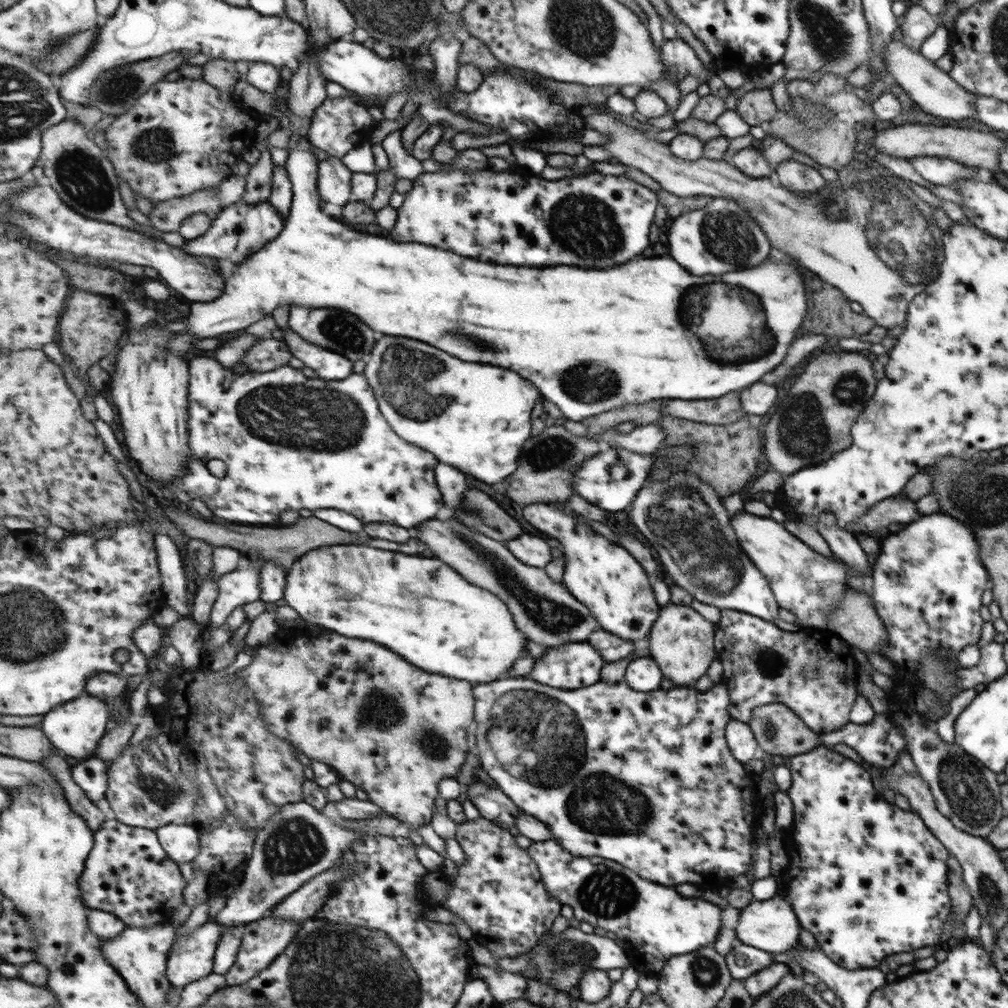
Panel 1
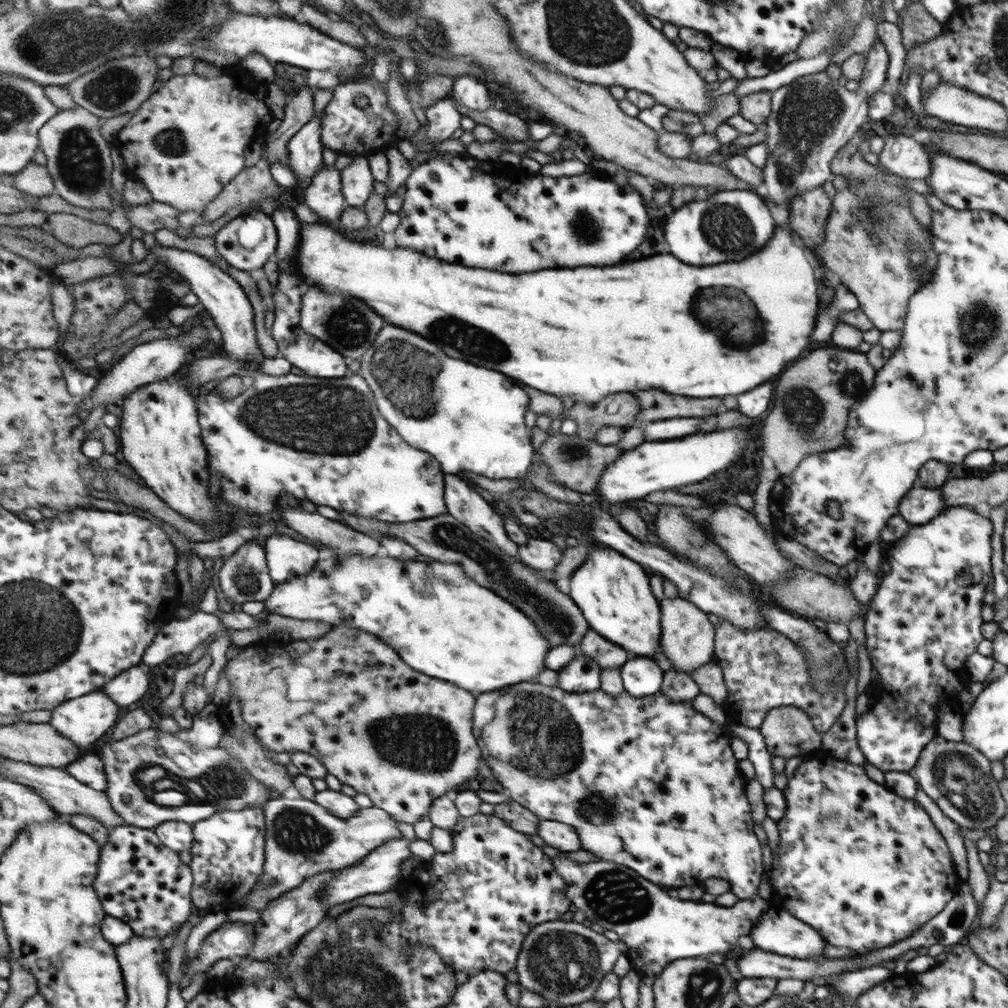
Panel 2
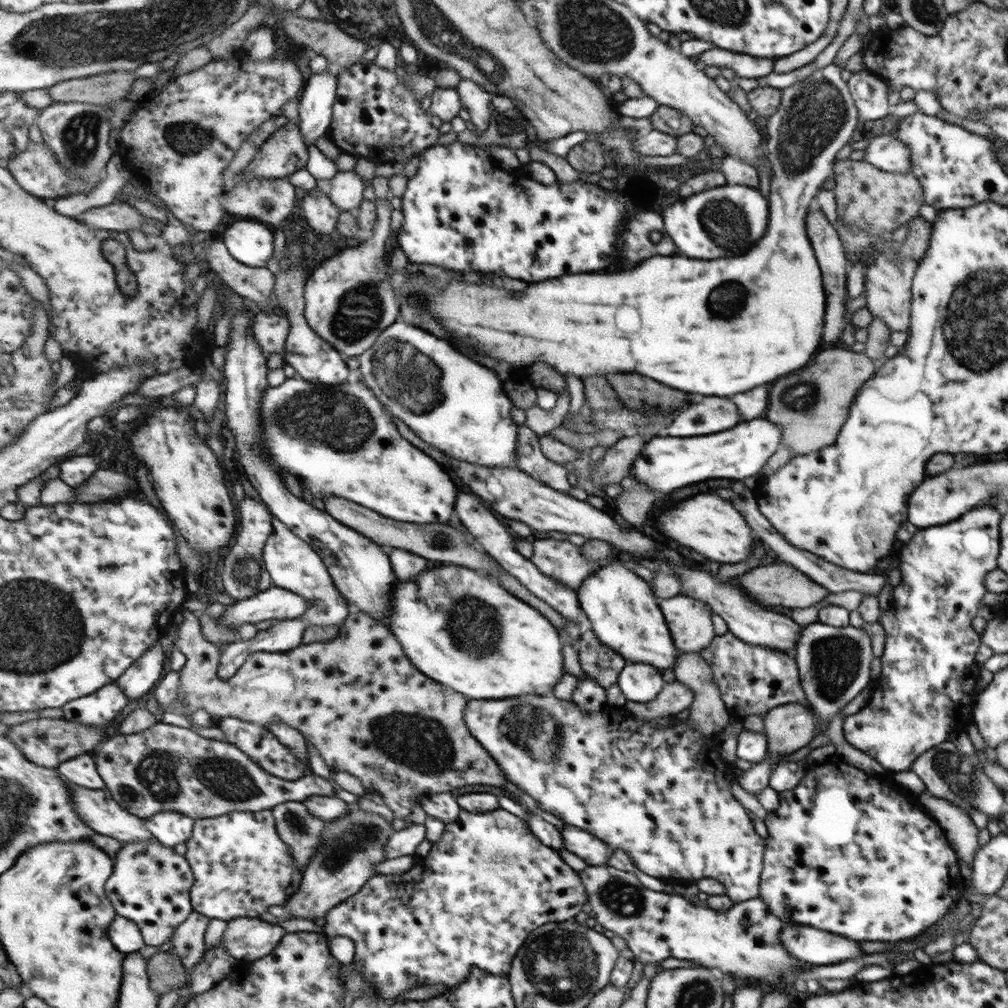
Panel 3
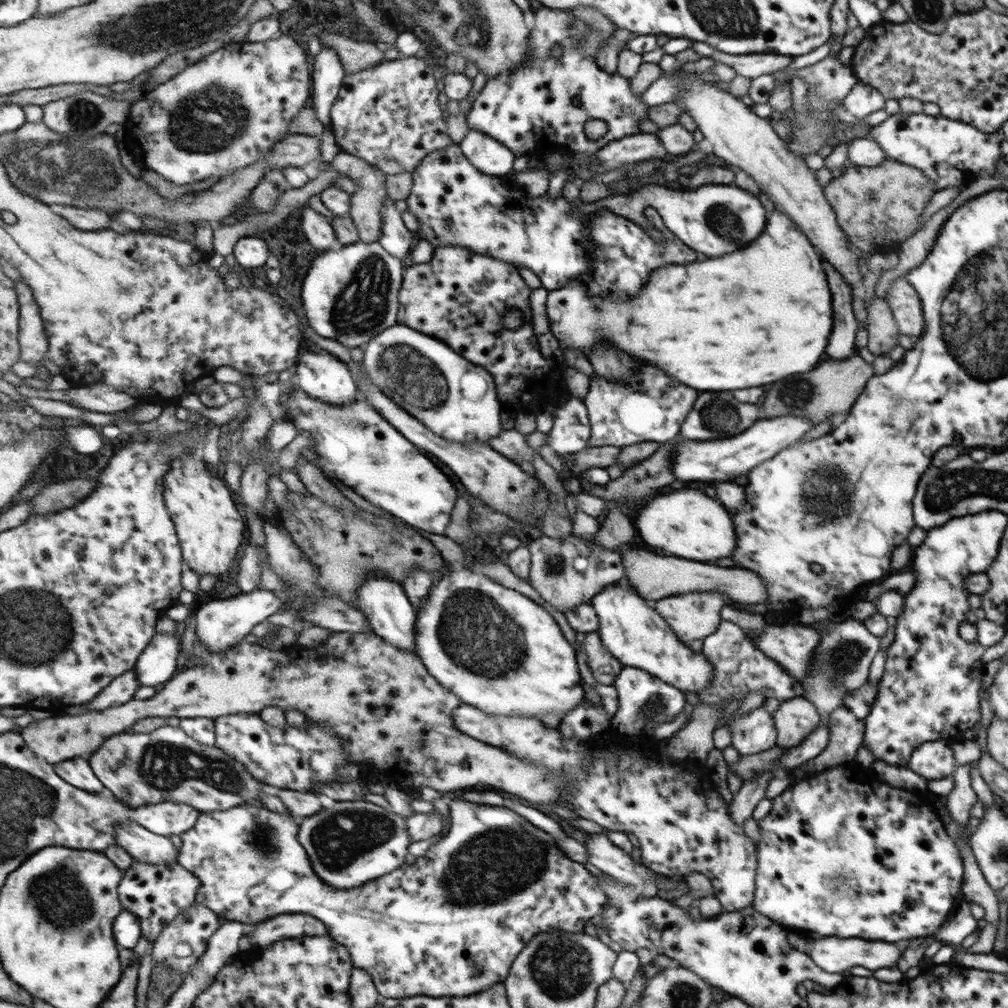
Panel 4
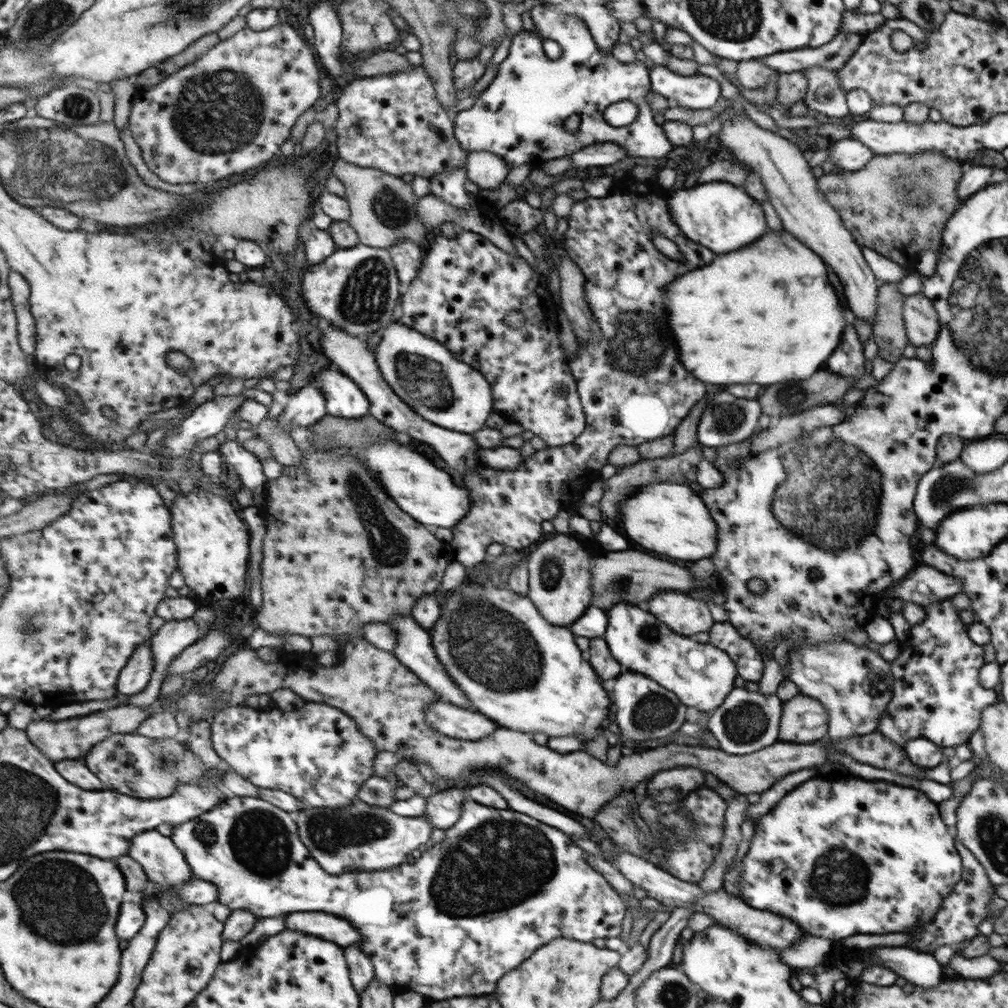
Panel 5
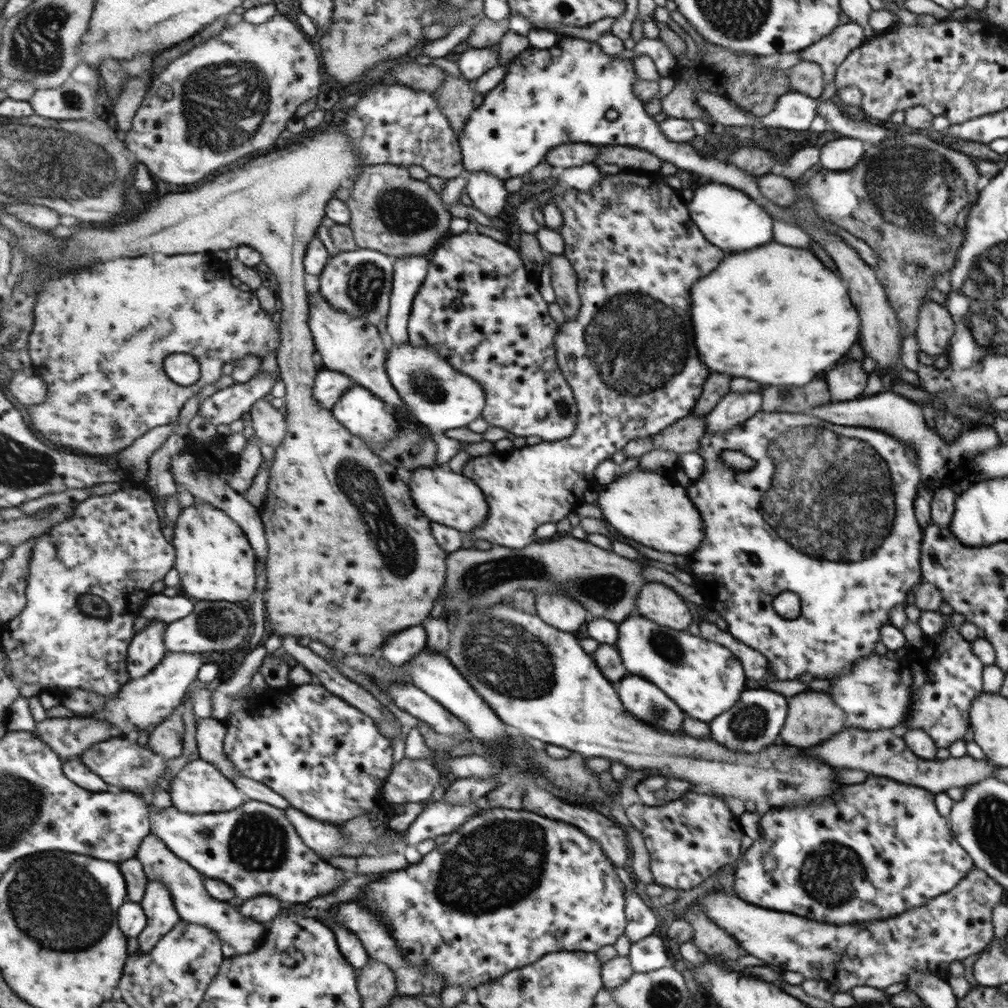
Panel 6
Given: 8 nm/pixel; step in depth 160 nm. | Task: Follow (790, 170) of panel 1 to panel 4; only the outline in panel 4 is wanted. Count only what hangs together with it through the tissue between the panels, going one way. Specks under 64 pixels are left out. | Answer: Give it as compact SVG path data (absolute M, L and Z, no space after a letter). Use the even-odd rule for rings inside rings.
M823 259L823 268L827 268L827 280L831 280L831 292L835 292L835 332L831 333L831 344L827 344L827 356L831 360L845 360L853 357L857 348L853 344L859 322L851 312L850 286L844 278Z

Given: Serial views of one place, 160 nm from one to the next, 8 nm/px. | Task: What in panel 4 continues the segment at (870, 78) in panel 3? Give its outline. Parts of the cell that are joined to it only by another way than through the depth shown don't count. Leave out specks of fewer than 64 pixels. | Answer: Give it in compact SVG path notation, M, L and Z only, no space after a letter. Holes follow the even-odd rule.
M857 81L845 98L842 98L843 110L851 117L863 118L871 112L881 110L884 105L883 96L872 86Z

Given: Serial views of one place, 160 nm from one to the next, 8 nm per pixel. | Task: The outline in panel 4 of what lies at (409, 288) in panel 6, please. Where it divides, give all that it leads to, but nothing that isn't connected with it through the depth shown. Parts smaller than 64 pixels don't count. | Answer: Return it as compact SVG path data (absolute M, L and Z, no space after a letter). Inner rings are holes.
M386 200L383 207L384 227L382 238L378 240L393 256L409 263L411 250L417 240L416 234L405 224L402 214L395 205L395 200Z

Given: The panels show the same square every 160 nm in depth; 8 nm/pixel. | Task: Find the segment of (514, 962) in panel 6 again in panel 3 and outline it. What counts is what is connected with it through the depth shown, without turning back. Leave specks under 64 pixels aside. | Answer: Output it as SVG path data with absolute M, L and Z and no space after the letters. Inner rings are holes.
M272 809L259 812L233 811L223 816L196 820L194 836L187 842L186 849L185 857L189 860L195 876L195 884L192 888L192 905L194 906L194 911L201 912L207 917L219 918L219 920L224 920L227 923L230 920L241 917L257 919L261 914L265 914L265 912L283 910L283 907L289 903L291 897L296 892L299 892L299 889L302 887L303 873L299 872L299 868L297 868L297 860L293 858L291 848L279 836L279 831L276 827L276 818L274 817ZM462 809L459 818L446 825L443 838L433 842L433 849L424 858L423 864L415 864L402 874L389 876L378 874L361 891L350 896L350 899L345 900L338 907L333 908L321 923L323 932L329 938L345 936L351 938L355 943L356 957L354 966L363 970L363 974L367 976L367 981L371 981L371 985L375 986L376 992L381 993L386 998L397 998L397 996L401 996L409 990L423 986L443 984L448 989L457 987L467 982L476 970L493 975L509 976L514 958L518 955L519 949L526 943L530 934L536 928L547 923L571 921L571 918L581 910L585 900L587 900L586 889L582 886L581 878L577 876L577 872L571 870L571 866L561 858L561 854L557 850L542 844L542 841L531 830L527 820L503 809L490 810L490 812L484 813Z

